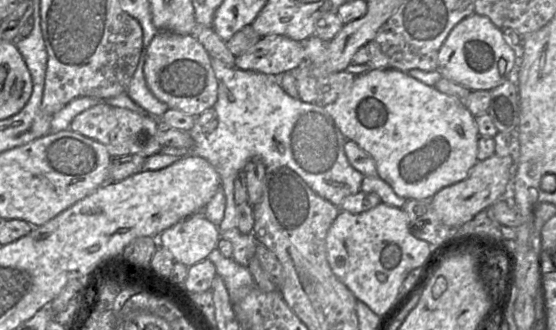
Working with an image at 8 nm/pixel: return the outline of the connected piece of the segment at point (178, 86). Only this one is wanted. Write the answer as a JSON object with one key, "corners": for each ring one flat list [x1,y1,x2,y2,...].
{"corners":[[159,32,146,50,144,77,152,94,169,109,198,117,217,100,218,83,211,67,211,57,191,35]]}

